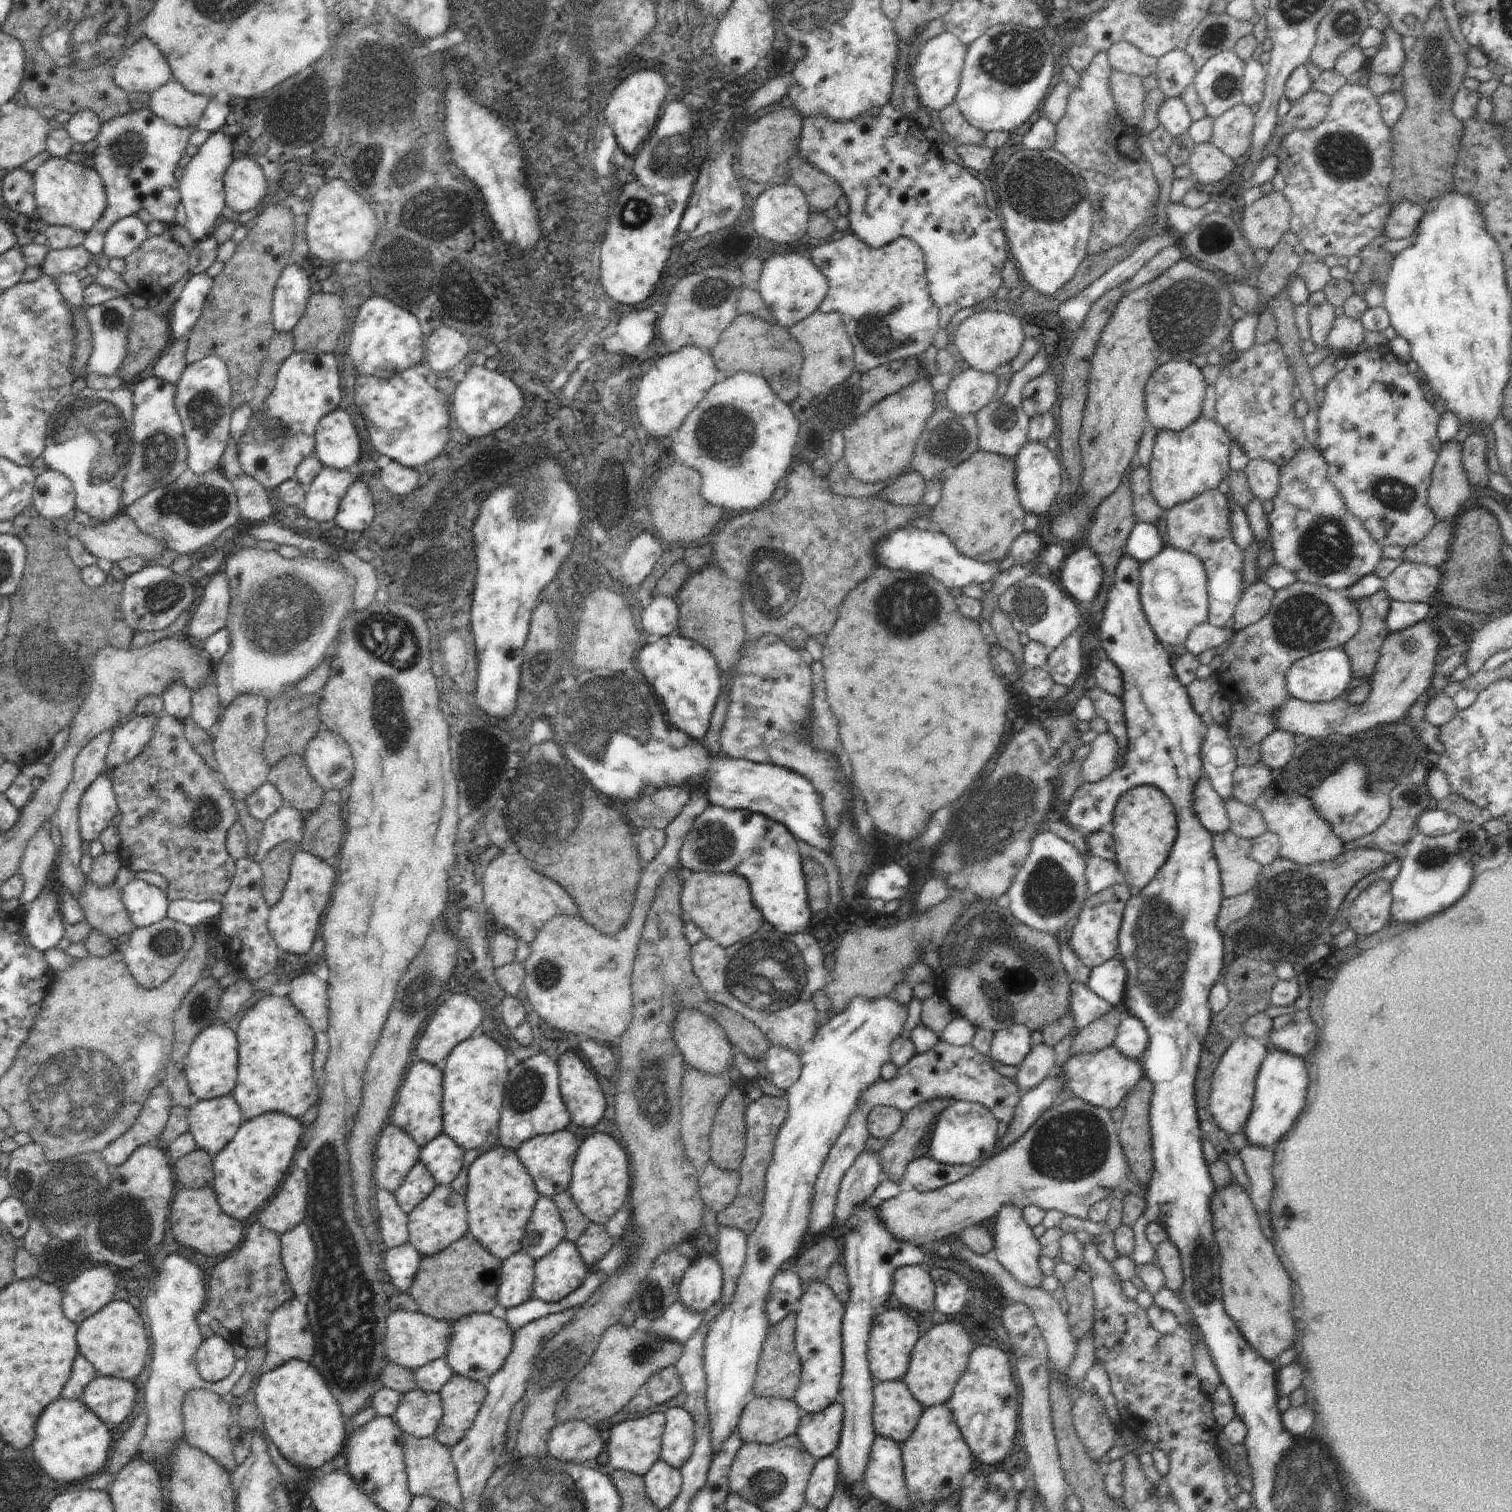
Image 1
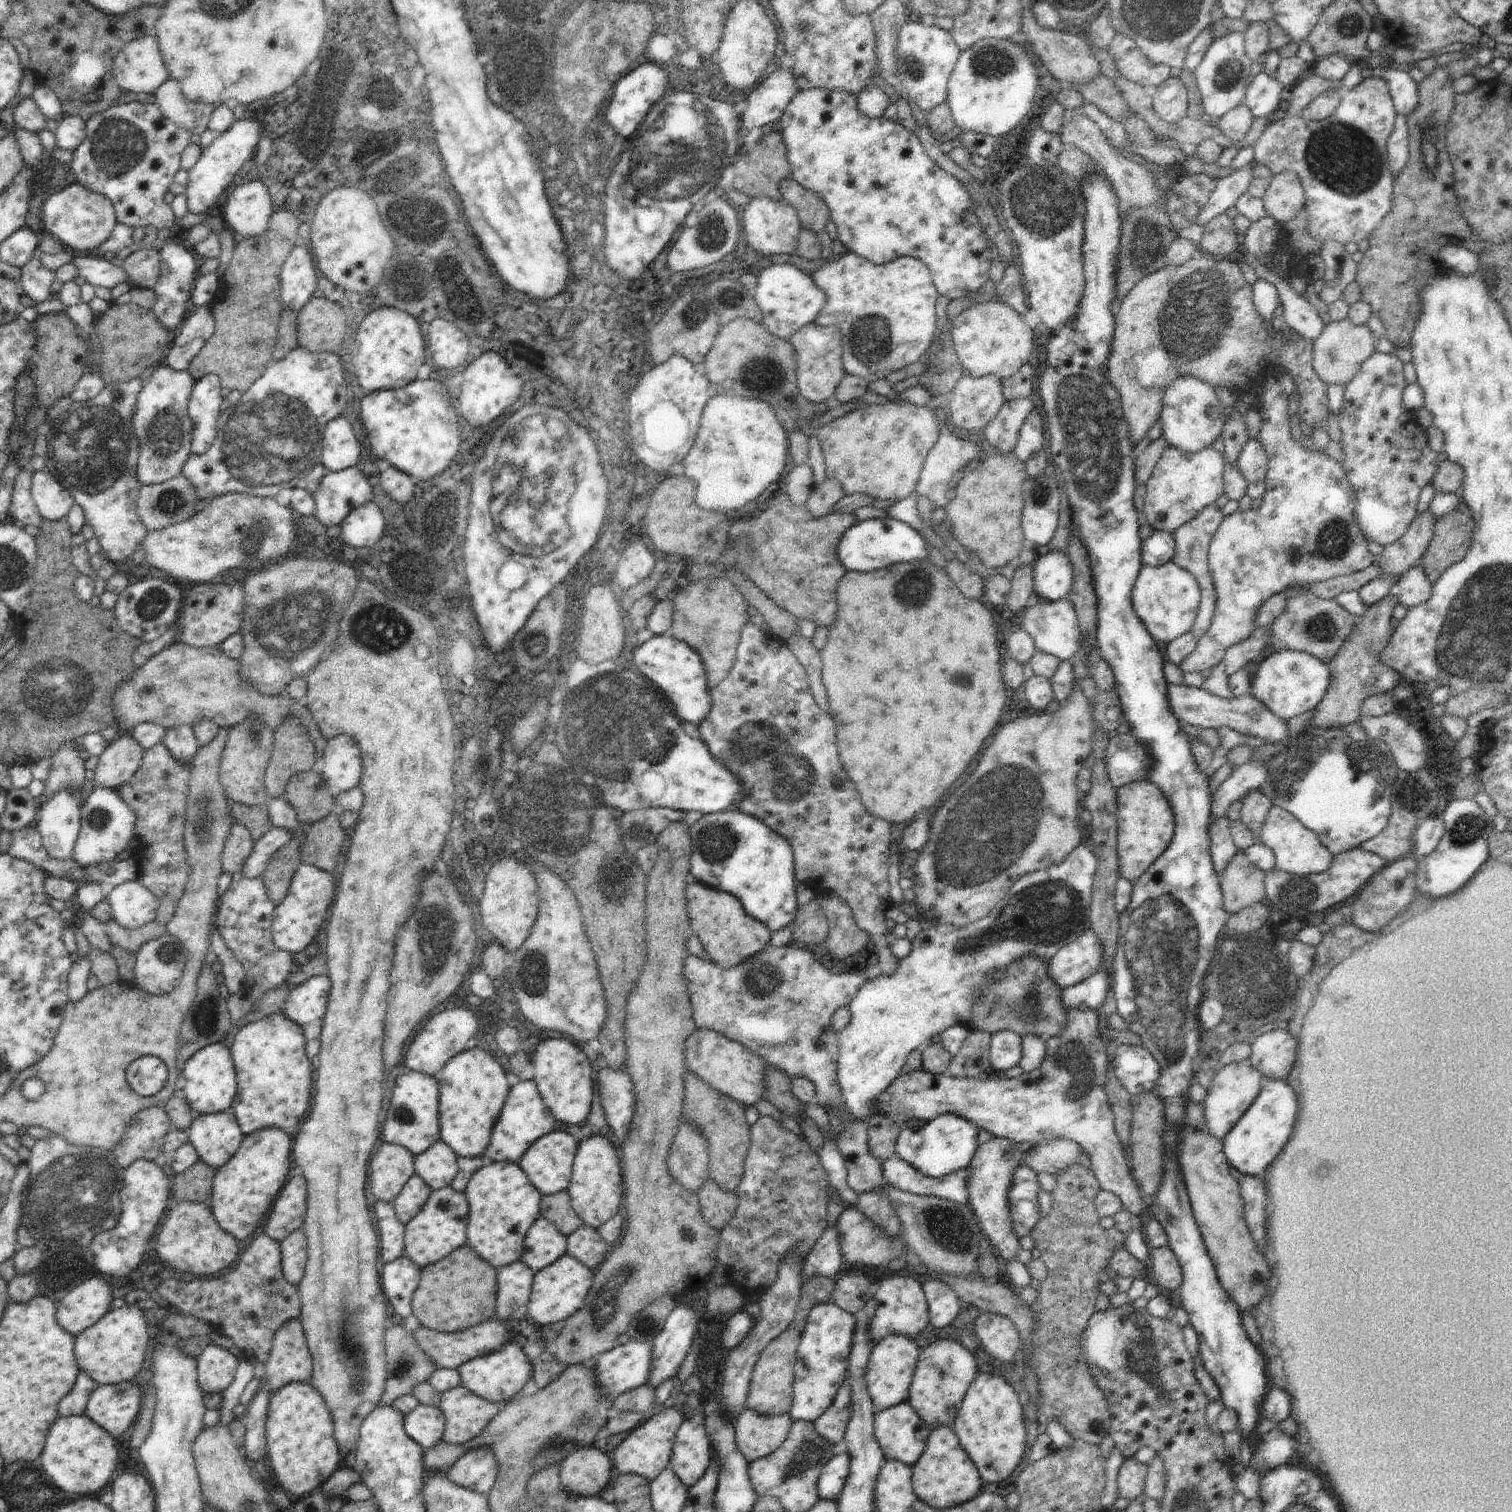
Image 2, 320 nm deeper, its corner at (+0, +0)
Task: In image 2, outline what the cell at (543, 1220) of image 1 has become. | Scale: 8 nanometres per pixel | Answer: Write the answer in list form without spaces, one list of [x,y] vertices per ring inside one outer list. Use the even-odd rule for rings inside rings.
[[[539,1217],[528,1229],[520,1260],[538,1272],[554,1264],[567,1252],[567,1236],[549,1220]]]

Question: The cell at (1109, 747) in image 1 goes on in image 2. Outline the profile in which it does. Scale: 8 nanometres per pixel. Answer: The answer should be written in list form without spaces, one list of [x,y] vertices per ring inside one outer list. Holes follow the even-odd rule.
[[[1130,732],[1110,737],[1105,748],[1104,760],[1106,761],[1107,775],[1117,789],[1134,781],[1148,781],[1149,769],[1154,763],[1149,750]]]

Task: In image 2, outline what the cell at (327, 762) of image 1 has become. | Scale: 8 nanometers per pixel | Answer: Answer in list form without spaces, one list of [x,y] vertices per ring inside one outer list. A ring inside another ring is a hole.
[[[348,734],[327,741],[318,769],[331,791],[346,792],[359,784],[363,771],[360,750]]]

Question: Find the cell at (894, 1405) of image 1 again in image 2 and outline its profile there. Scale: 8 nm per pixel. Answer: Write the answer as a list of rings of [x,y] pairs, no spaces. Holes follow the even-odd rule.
[[[907,1400],[875,1415],[875,1437],[886,1461],[902,1461],[913,1467],[932,1429]]]

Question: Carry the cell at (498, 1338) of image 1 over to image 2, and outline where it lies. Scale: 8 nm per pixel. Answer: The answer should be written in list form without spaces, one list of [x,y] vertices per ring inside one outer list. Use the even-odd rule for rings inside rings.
[[[510,1342],[502,1350],[473,1358],[457,1369],[459,1370],[461,1384],[470,1392],[481,1396],[488,1402],[501,1405],[504,1401],[514,1399],[522,1389],[531,1387],[531,1378],[534,1374],[531,1361],[522,1347]]]

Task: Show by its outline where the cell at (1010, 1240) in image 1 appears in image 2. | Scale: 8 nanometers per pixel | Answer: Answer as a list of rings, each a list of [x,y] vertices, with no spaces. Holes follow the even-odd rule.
[[[992,1136],[988,1142],[978,1145],[970,1164],[967,1166],[969,1169],[969,1177],[967,1178],[968,1204],[979,1218],[986,1246],[996,1247],[998,1254],[1007,1261],[1016,1259],[1016,1253],[1021,1248],[1009,1215],[1008,1192],[1014,1171],[1021,1164],[1026,1151],[1031,1146],[1031,1143],[1015,1143],[1009,1138]]]

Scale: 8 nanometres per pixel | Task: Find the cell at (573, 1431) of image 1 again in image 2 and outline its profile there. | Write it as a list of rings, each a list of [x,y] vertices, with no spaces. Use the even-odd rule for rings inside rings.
[[[592,1445],[572,1451],[559,1468],[561,1490],[577,1497],[598,1497],[612,1482],[610,1459]]]

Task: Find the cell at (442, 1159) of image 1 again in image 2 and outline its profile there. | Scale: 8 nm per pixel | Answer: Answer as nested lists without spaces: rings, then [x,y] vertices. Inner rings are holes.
[[[440,1140],[415,1156],[415,1173],[421,1176],[433,1191],[440,1190],[452,1184],[458,1172],[458,1157],[451,1146]]]

